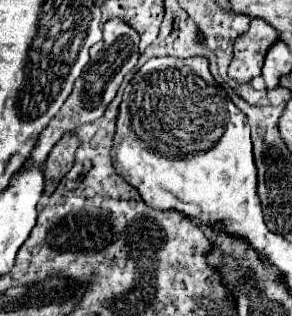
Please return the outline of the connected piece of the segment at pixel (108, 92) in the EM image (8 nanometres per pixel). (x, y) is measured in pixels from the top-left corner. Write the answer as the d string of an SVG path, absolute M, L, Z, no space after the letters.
M109 20L103 24L101 42L91 46L91 52L89 52L91 58L87 62L87 66L83 68L79 80L75 82L75 88L73 88L69 100L57 112L55 120L51 120L51 124L43 130L43 136L39 136L39 140L35 144L35 152L31 152L29 164L43 166L47 160L47 154L51 152L55 142L59 142L65 132L73 132L77 128L77 118L79 118L79 124L83 124L83 122L93 122L103 116L105 108L115 98L117 88L123 82L123 76L137 64L137 58L139 58L137 46L139 46L139 34L133 28L129 28L127 24L123 24L123 20Z

